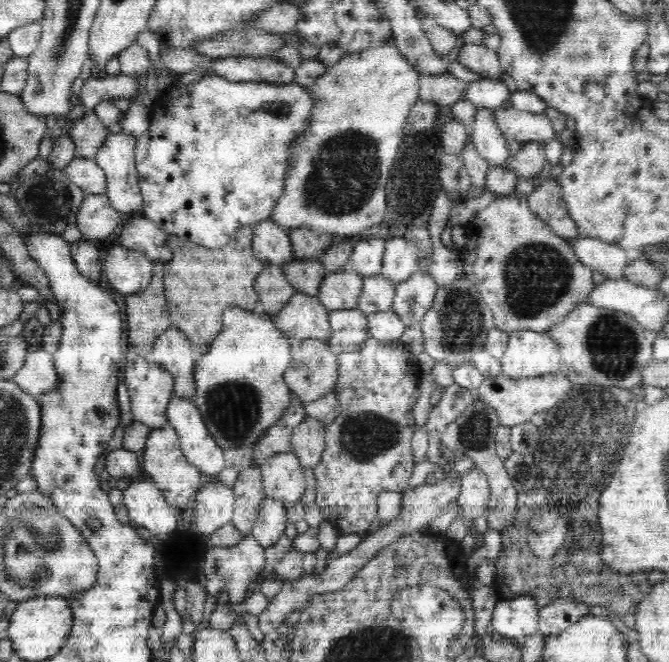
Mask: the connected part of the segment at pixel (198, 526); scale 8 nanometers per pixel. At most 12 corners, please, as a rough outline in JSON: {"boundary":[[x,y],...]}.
{"boundary":[[216,482],[196,492],[194,530],[207,537],[230,523],[235,500]]}

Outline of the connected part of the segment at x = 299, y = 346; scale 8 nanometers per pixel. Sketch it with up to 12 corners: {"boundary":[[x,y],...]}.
{"boundary":[[324,339],[291,345],[283,379],[302,404],[332,393],[338,355]]}

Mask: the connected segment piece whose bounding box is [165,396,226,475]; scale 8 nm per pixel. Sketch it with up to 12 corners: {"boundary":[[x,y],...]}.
{"boundary":[[173,396],[166,409],[188,462],[204,475],[226,467],[193,399]]}

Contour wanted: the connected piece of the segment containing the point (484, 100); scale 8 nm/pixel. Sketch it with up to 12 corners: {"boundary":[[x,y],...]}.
{"boundary":[[480,78],[464,92],[476,107],[494,109],[511,94],[500,80]]}

